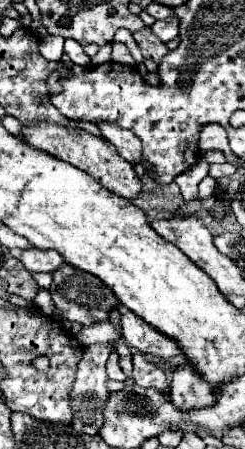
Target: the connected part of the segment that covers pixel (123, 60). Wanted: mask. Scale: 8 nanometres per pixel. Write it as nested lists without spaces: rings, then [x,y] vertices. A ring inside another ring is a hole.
[[[122,43],[112,44],[111,61],[129,66],[135,66],[136,64],[129,50]]]

